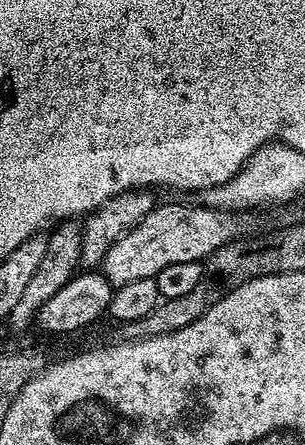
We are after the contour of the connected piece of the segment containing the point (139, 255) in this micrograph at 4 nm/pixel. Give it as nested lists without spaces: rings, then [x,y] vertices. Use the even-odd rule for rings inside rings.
[[[203,203],[158,204],[141,223],[123,234],[107,251],[103,262],[105,278],[116,287],[123,283],[135,283],[135,279],[156,277],[163,267],[171,267],[171,263],[204,262],[213,256],[215,250],[248,238],[254,232],[253,221],[249,217],[252,216],[241,211],[210,209]]]

